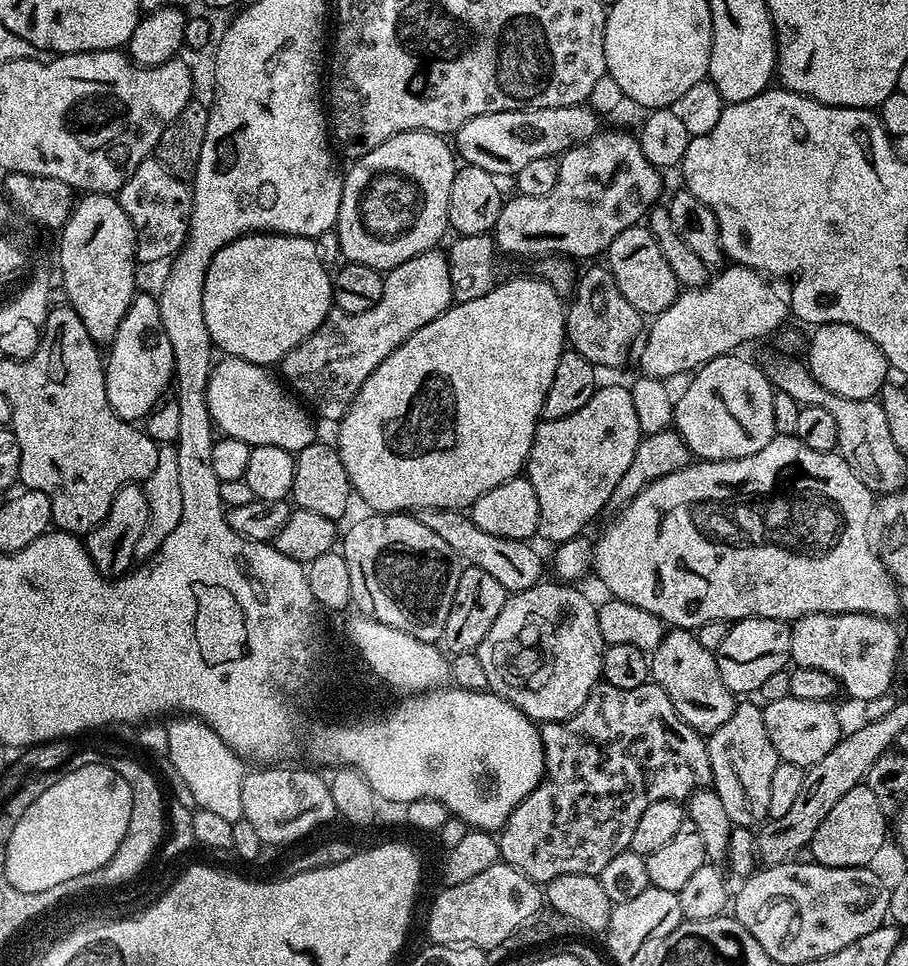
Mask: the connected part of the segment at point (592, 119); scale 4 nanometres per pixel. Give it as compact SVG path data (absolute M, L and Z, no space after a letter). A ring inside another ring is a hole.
M575 104L557 108L527 108L513 112L495 112L470 118L454 134L454 148L464 164L473 164L497 178L515 177L522 166L534 158L559 157L577 144L585 144L598 131L597 113L591 107Z

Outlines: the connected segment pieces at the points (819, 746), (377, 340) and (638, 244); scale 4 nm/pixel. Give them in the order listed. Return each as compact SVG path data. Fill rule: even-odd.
M778 698L778 702L767 702L763 705L766 734L770 734L770 742L774 742L774 750L785 764L793 764L805 769L814 766L814 762L826 758L830 750L840 741L842 729L836 717L835 703L806 702L806 698Z
M440 250L418 254L397 268L388 269L384 276L382 298L378 298L370 310L362 314L339 310L329 312L318 330L286 353L278 365L279 371L284 371L283 383L316 416L339 422L348 413L362 382L374 374L377 366L394 349L402 346L406 338L422 330L422 326L434 322L434 318L451 308L453 303L447 255Z
M637 226L622 230L618 238L610 242L606 250L606 267L612 273L618 290L622 290L622 298L638 310L641 317L654 318L662 314L682 291L678 278L674 278L674 270L670 270L670 262L662 258L662 250L647 226Z

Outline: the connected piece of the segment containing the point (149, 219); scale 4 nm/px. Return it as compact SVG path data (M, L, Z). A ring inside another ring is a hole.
M155 158L143 160L121 186L118 199L126 218L134 226L136 235L136 263L160 264L171 261L188 240L188 227L192 217L192 189L183 179L176 177Z

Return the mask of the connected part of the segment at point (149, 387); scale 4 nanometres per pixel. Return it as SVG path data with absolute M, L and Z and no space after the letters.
M144 290L137 291L108 350L104 365L106 398L120 420L140 422L143 416L155 410L164 391L173 383L176 371L174 350L170 346L170 338L166 338L166 330L162 330L155 295L147 296Z

